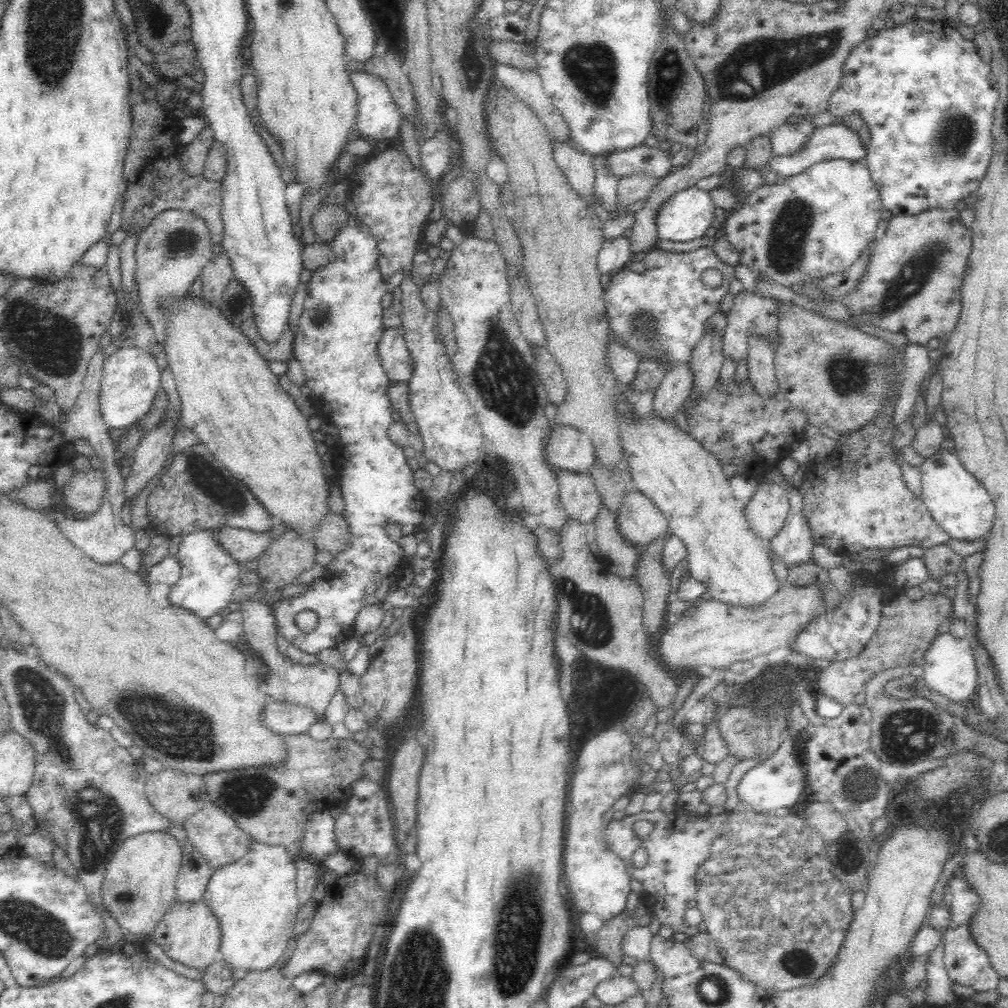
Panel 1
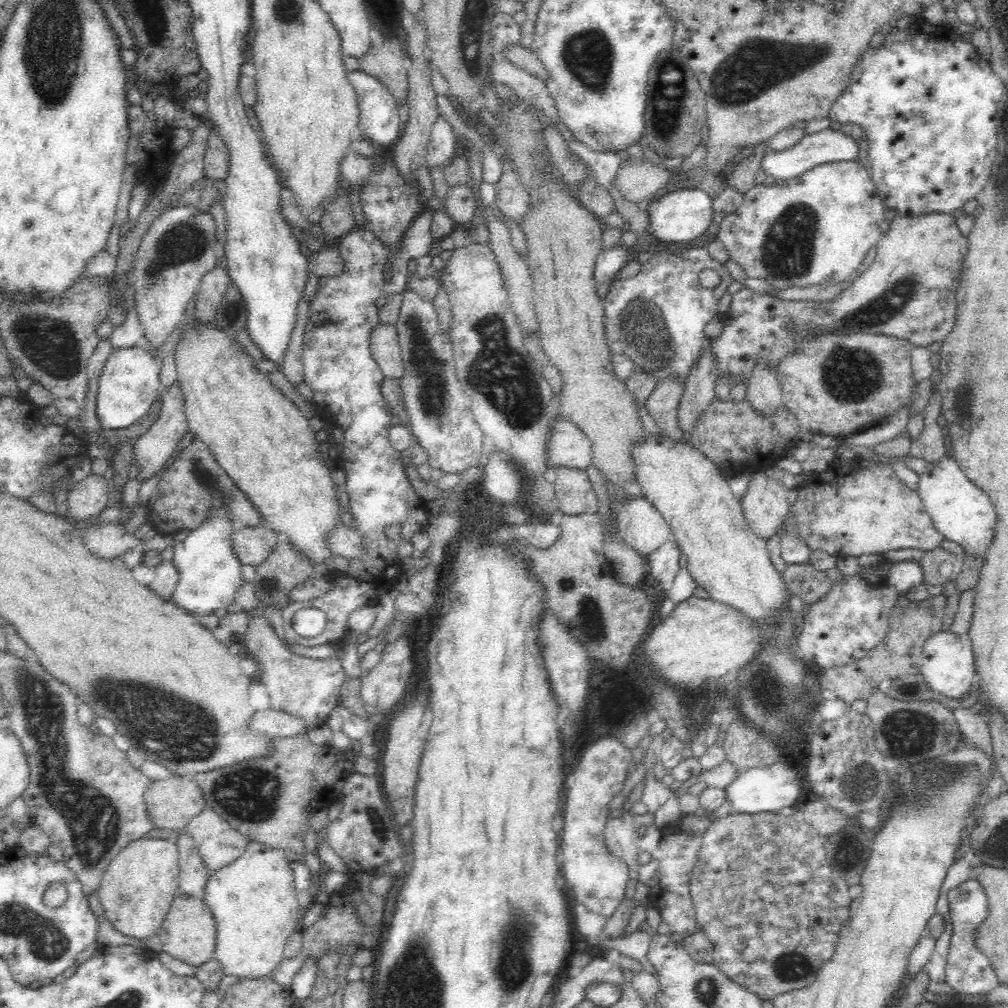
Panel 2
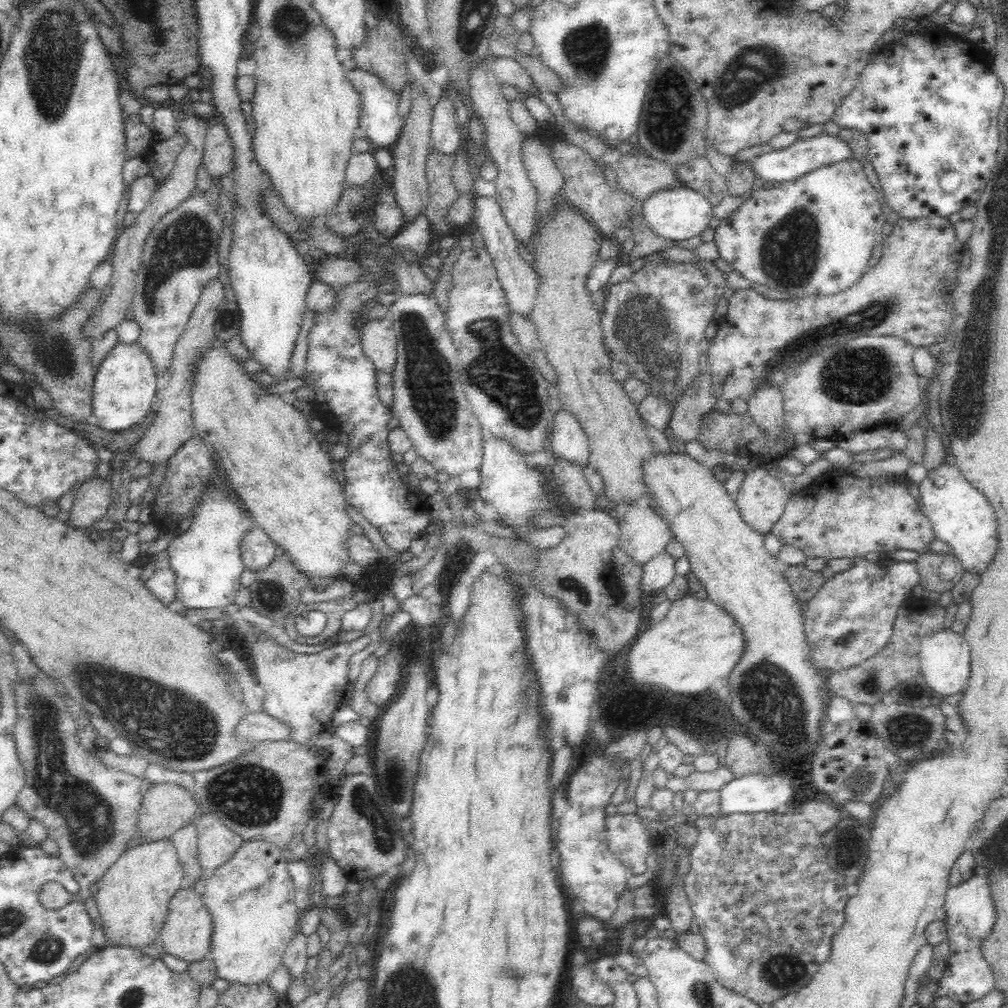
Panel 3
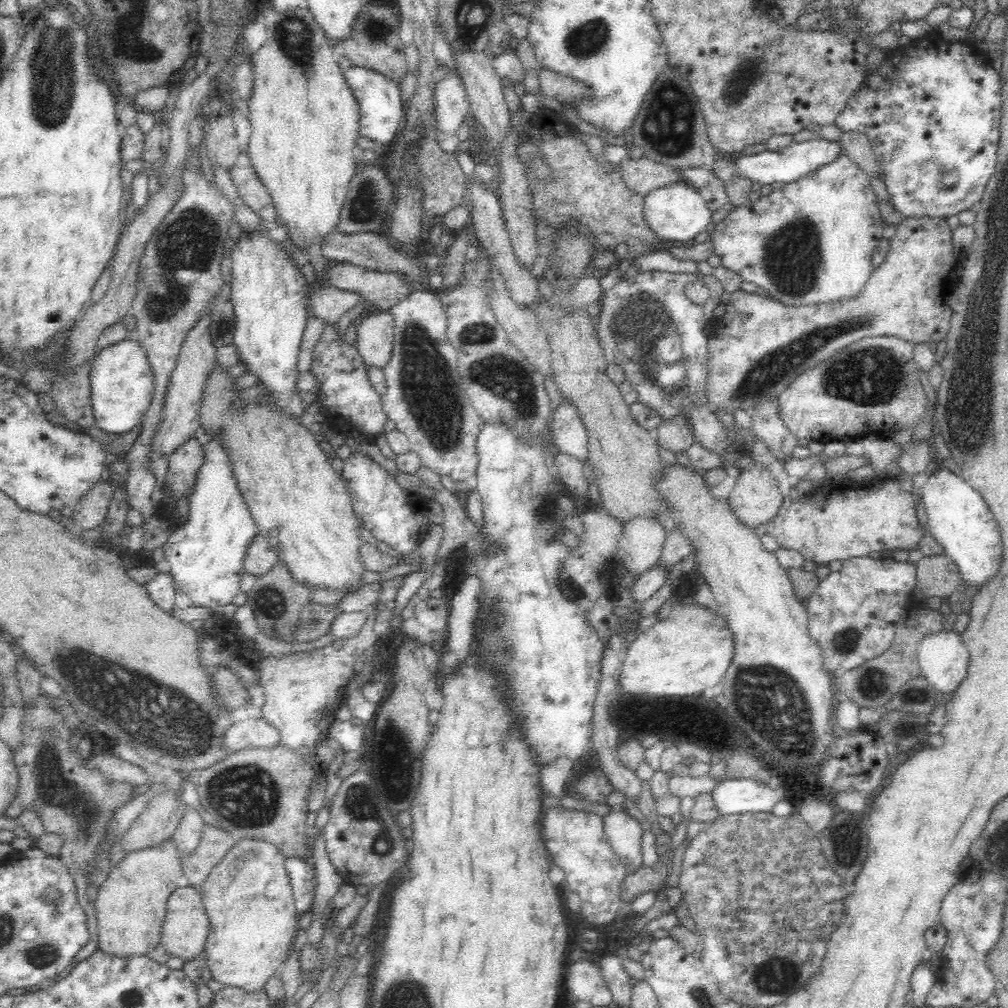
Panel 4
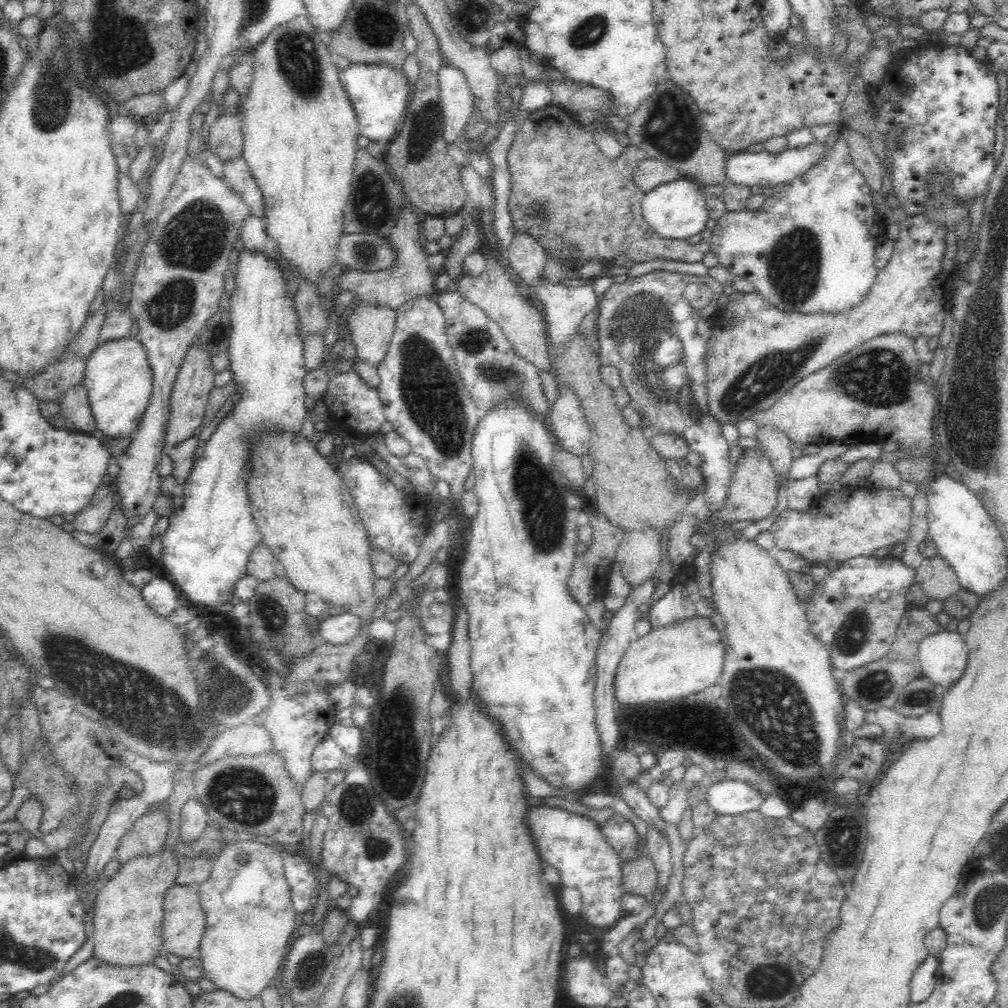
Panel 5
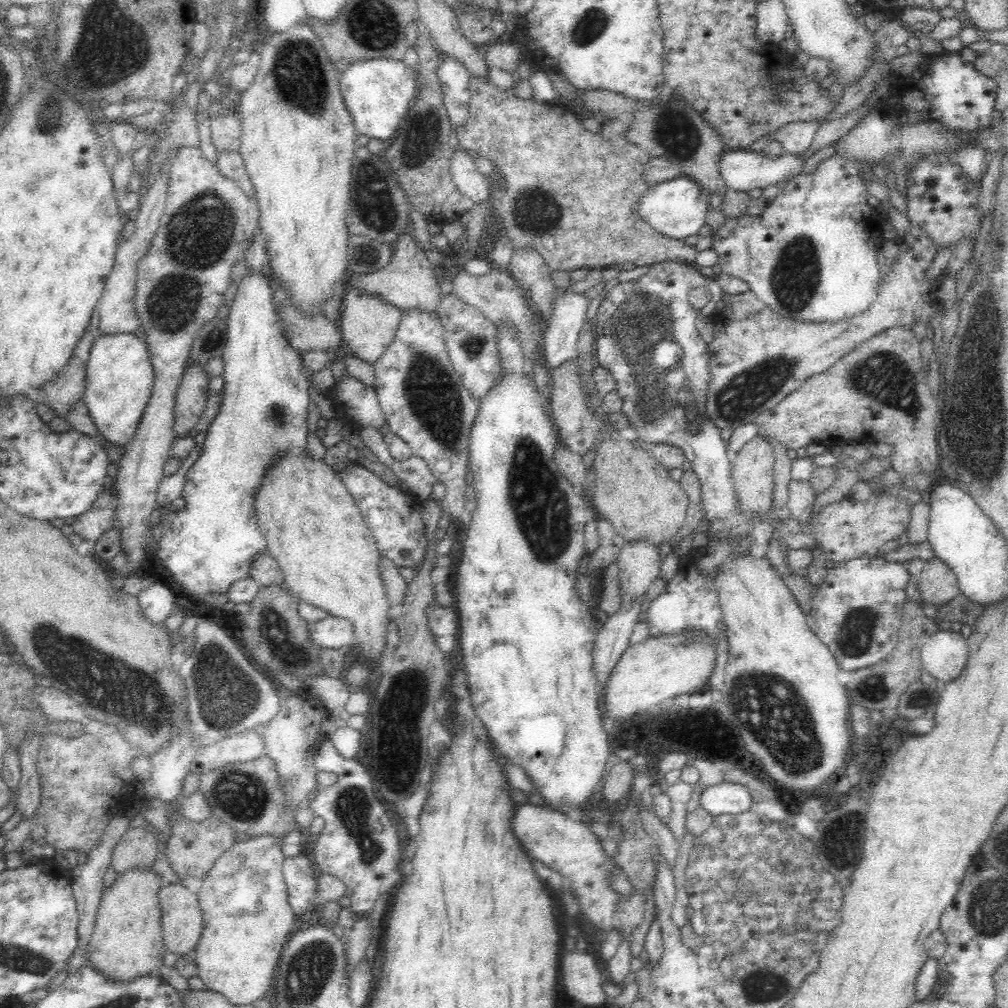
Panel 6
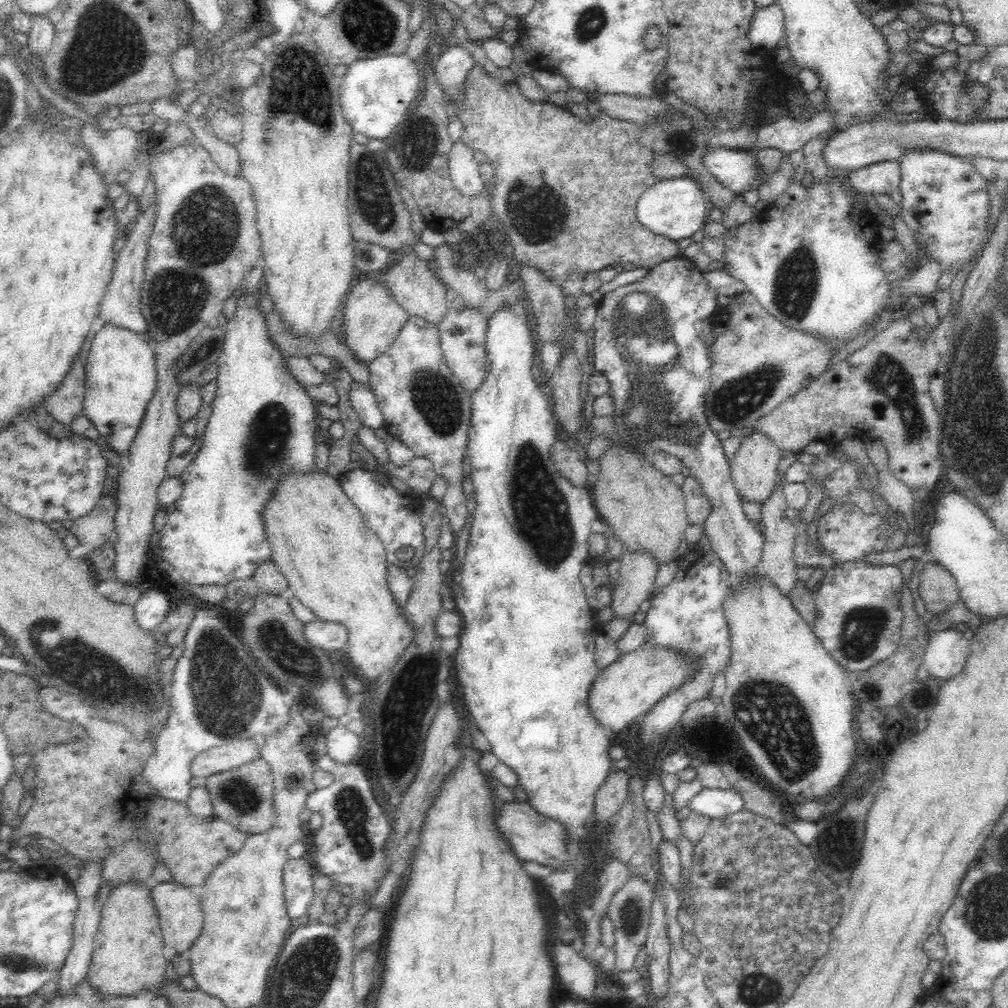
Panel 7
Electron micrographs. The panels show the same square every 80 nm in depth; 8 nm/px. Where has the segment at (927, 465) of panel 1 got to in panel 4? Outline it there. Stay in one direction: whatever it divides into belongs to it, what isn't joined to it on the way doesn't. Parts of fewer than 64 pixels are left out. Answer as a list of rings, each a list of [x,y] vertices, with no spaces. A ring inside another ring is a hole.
[[[938,470],[927,477],[922,487],[922,503],[928,515],[928,531],[942,545],[942,554],[957,567],[961,584],[976,586],[979,590],[998,576],[1002,566],[1003,544],[1001,532],[992,511],[974,490],[954,470]]]

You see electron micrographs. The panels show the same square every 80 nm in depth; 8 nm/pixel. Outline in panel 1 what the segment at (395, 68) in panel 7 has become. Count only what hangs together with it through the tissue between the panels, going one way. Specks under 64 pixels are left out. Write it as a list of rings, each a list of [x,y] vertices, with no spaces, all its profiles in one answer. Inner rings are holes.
[[[349,70],[349,80],[358,102],[354,133],[372,142],[396,138],[403,120],[386,84],[364,70]]]

